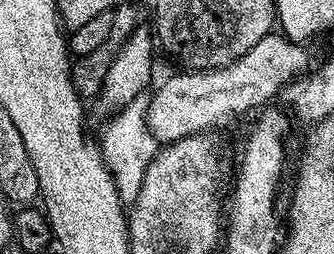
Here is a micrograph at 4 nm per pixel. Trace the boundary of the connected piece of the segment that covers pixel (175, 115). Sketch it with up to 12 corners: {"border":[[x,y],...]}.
{"border":[[270,34],[224,68],[163,81],[145,122],[160,145],[268,105],[310,67]]}

